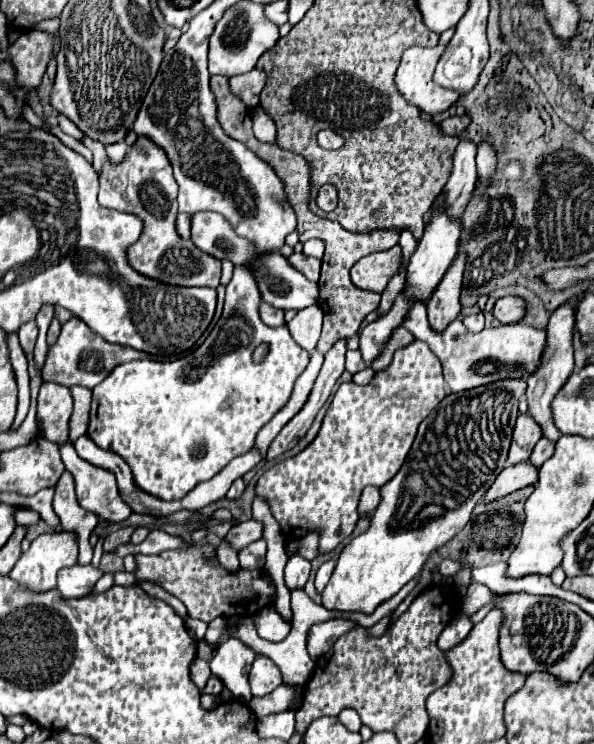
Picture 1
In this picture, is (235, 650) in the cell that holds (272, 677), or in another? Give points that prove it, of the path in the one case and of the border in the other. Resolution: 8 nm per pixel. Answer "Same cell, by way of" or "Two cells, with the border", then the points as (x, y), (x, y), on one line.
Two cells, with the border (253, 697), (249, 685), (249, 673), (253, 661), (255, 660), (256, 653)

